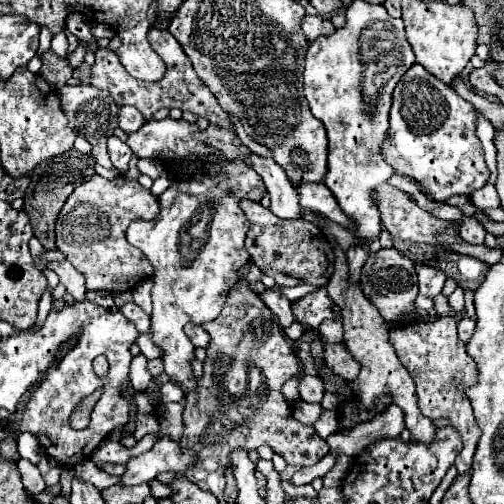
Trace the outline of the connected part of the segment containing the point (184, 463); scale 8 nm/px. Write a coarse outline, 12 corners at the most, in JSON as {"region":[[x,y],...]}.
{"region":[[161,438],[129,458],[119,486],[151,482],[161,472],[185,472],[193,452]]}

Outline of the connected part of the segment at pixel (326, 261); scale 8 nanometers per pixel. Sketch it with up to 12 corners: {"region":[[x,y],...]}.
{"region":[[243,198],[245,250],[281,286],[321,286],[333,248],[315,224]]}

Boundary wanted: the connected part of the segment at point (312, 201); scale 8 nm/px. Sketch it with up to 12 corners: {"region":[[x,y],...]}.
{"region":[[323,182],[297,184],[303,210],[319,212],[345,226],[335,196]]}

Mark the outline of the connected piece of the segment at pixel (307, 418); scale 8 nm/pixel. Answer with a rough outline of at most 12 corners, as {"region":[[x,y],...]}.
{"region":[[298,402],[293,414],[315,424],[324,411],[320,403]]}

